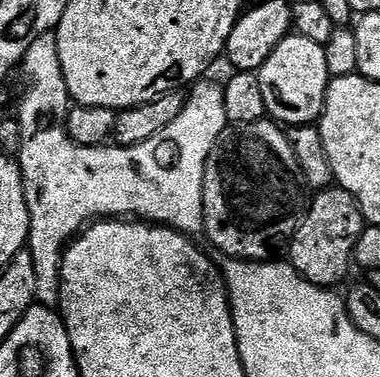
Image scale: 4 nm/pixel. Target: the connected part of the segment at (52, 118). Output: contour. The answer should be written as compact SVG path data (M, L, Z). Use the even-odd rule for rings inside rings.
M57 33L42 35L32 43L22 60L20 70L21 73L26 73L26 91L23 92L16 111L22 137L16 161L22 170L24 200L28 204L28 249L36 264L36 299L41 305L47 308L59 305L62 255L71 239L87 224L99 220L138 219L155 226L169 226L171 230L187 236L203 233L204 168L216 140L228 125L224 112L224 92L219 83L199 81L189 91L186 107L180 112L180 116L176 116L176 120L172 120L172 124L168 124L164 132L156 132L152 140L144 140L144 144L80 146L71 140L66 131L66 111L71 109L72 99L60 68Z

